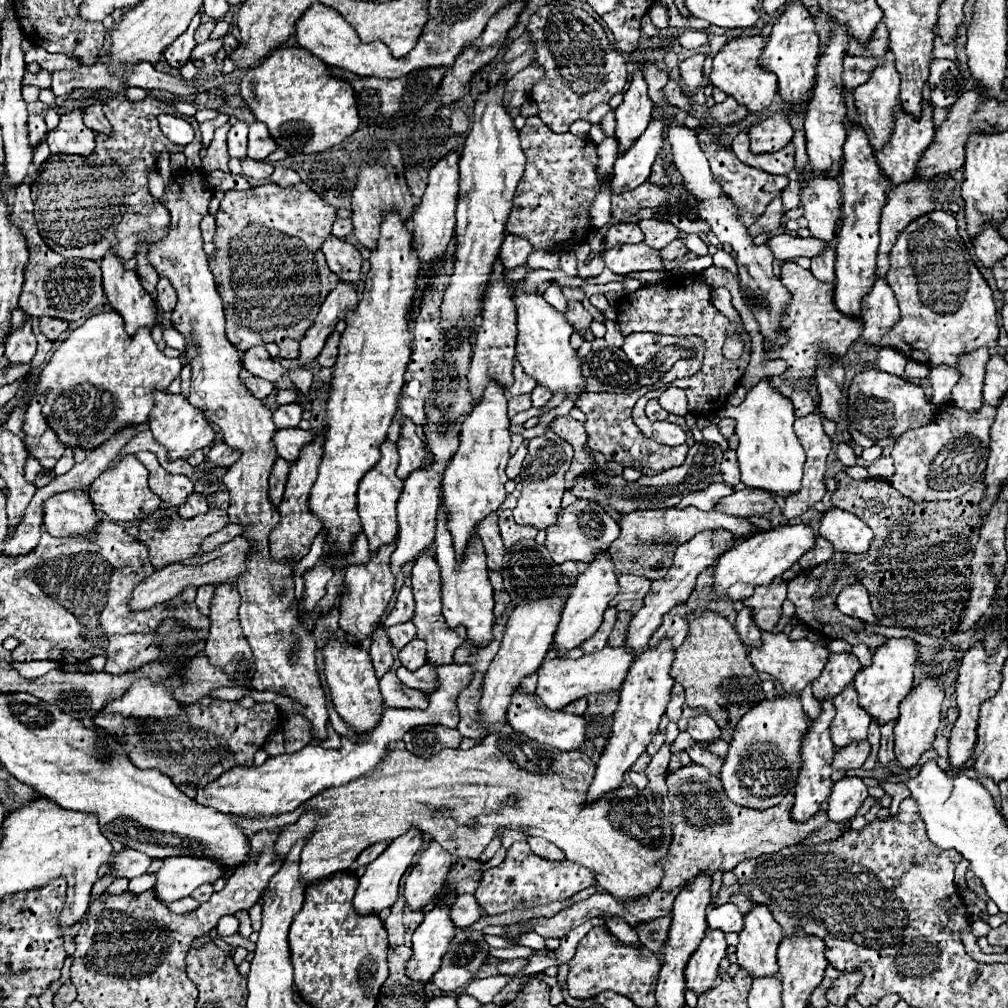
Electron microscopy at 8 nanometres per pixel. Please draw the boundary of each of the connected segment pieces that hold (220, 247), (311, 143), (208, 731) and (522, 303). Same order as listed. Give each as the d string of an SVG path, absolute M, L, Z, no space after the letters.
M264 183L250 187L248 191L226 191L216 213L214 253L210 257L210 271L218 285L218 293L224 301L226 335L238 351L248 351L258 345L276 343L282 359L300 357L300 339L304 331L314 323L324 293L316 293L316 275L324 275L328 263L322 253L322 241L330 235L330 227L336 219L336 209L320 199L308 185L298 183L292 187L278 187L276 183Z
M302 47L276 49L262 65L248 69L240 93L256 121L266 123L276 145L290 155L326 151L352 135L360 123L350 83L332 77L326 65Z
M204 697L198 703L188 705L186 713L178 719L150 719L142 723L122 715L102 715L94 717L94 723L124 743L128 759L138 769L158 769L176 785L188 783L202 787L216 781L232 767L250 767L256 755L254 749L260 749L266 743L276 719L278 709L274 703L256 703L250 709L240 709L234 701Z
M516 289L516 309L518 309L518 341L516 341L516 359L522 363L524 371L536 379L538 385L550 389L552 393L562 391L566 395L566 399L578 399L580 395L584 395L584 375L582 375L582 359L578 357L578 353L572 349L570 345L570 335L574 333L572 325L568 325L566 317L562 313L558 313L550 303L546 303L538 291L522 291Z

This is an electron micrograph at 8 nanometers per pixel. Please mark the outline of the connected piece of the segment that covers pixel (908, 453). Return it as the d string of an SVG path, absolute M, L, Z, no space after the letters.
M946 403L932 423L904 431L900 441L894 443L892 459L896 473L890 483L912 501L950 500L964 495L972 483L984 475L994 415L996 409L988 403L984 403L980 411L972 413L960 411L956 405Z

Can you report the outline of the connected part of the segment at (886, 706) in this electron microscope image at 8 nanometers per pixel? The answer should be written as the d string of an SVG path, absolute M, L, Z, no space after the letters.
M900 637L900 639L886 639L884 647L878 647L872 657L872 665L862 667L856 677L854 677L854 687L860 697L860 705L874 717L878 723L888 723L892 719L898 719L900 715L900 701L908 695L912 689L912 679L914 679L914 667L916 667L918 655L916 655L916 641L910 637Z

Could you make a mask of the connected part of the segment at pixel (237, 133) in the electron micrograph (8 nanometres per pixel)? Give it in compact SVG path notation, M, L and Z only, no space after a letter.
M236 121L228 131L228 153L230 153L230 157L236 157L236 159L246 157L246 139L248 139L248 123Z

